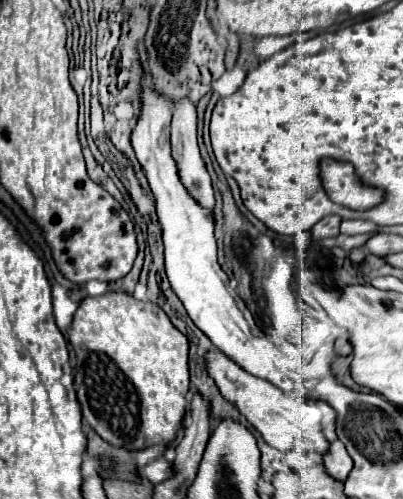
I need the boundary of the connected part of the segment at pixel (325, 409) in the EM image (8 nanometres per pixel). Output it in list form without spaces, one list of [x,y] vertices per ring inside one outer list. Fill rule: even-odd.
[[[317,402],[321,414],[323,414],[323,420],[321,420],[321,430],[327,438],[327,442],[333,442],[337,436],[335,436],[335,426],[333,426],[333,410],[329,410],[329,406],[325,406],[323,402]]]

